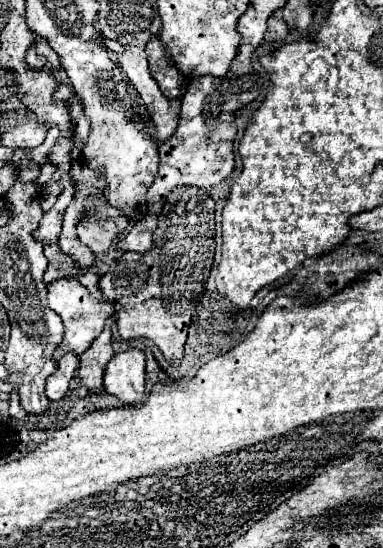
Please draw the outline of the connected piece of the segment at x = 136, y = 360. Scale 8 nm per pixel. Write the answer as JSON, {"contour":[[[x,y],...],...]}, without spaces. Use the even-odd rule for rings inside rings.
{"contour":[[[138,349],[116,353],[104,371],[104,389],[122,405],[144,401],[146,357]]]}

